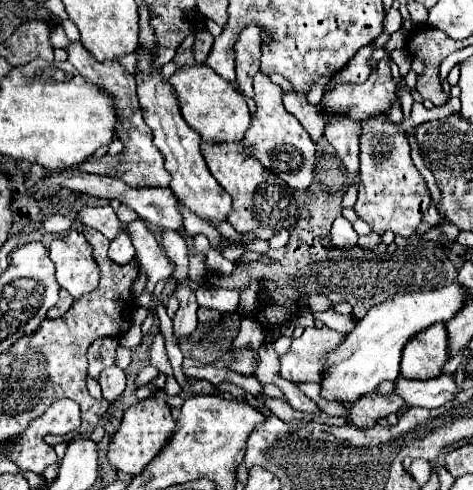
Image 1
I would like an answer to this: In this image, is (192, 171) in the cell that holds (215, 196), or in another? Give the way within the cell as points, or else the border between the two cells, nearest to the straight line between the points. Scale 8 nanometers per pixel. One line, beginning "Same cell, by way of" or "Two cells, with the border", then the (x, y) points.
Same cell, by way of (197, 188)

